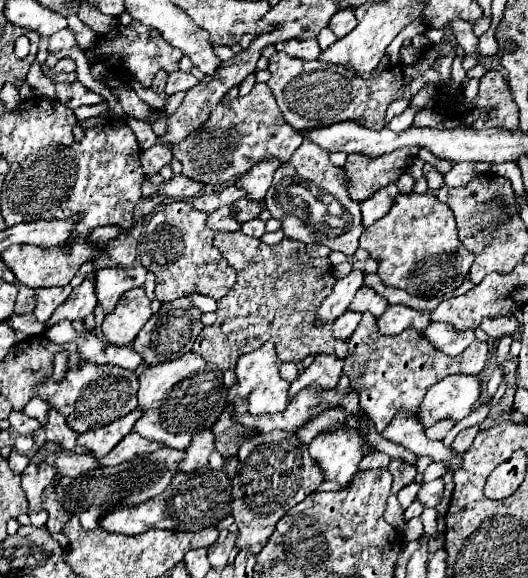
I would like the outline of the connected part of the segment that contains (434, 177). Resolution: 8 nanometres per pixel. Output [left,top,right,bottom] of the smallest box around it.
[424,163,444,191]

